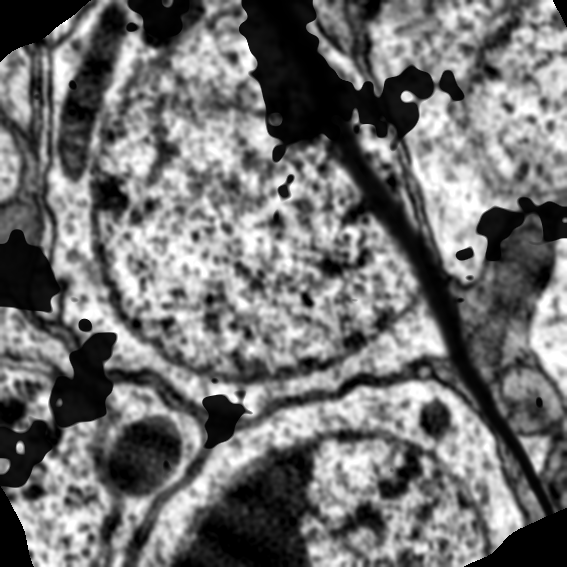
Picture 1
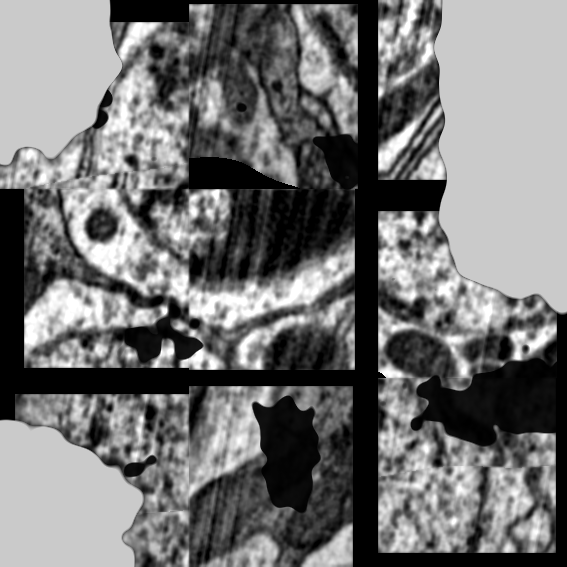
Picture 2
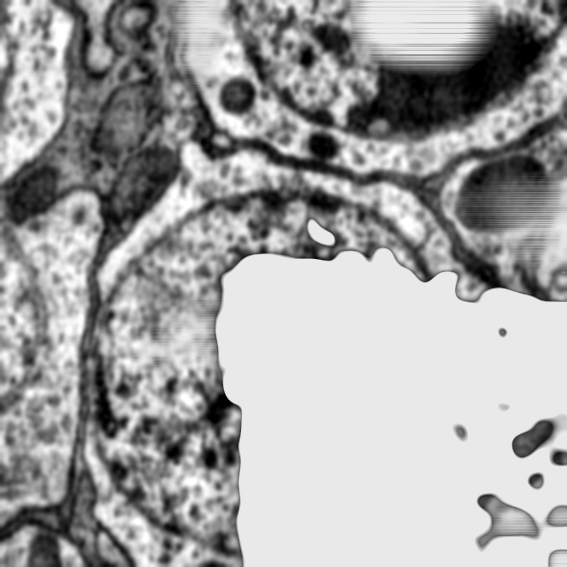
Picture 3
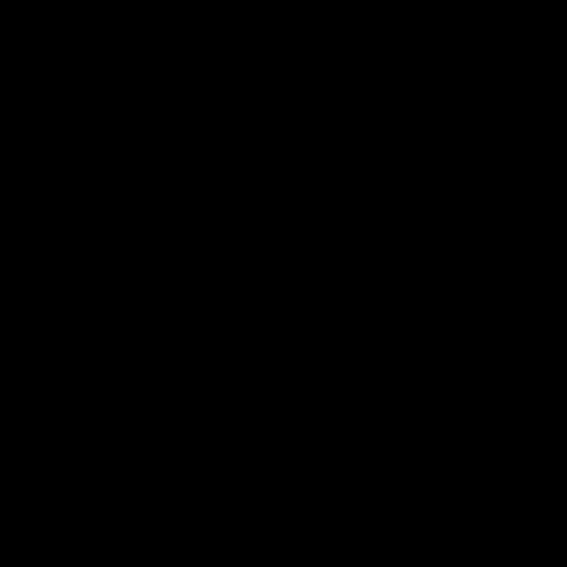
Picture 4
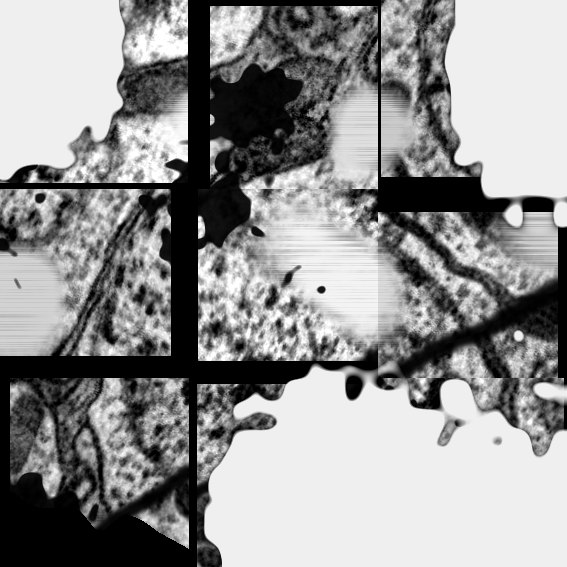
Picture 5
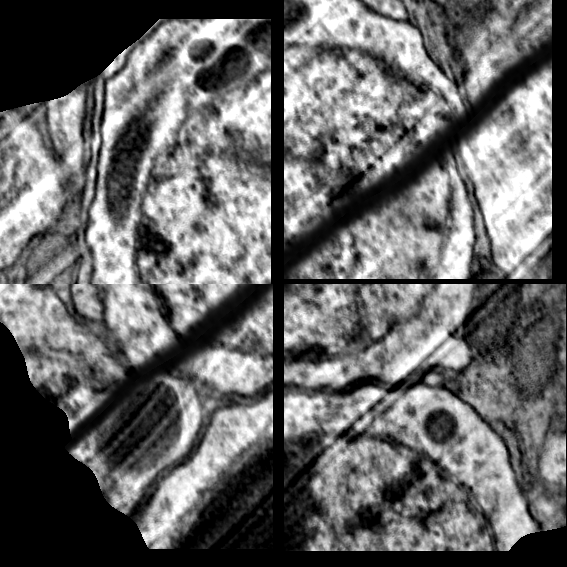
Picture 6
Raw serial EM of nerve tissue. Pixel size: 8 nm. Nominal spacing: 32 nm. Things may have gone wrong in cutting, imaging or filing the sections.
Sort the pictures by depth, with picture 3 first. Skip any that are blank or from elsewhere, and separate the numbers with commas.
3, 5, 6, 1, 2

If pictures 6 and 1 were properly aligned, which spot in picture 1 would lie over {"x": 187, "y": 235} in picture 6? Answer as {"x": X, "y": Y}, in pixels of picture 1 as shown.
{"x": 143, "y": 184}

